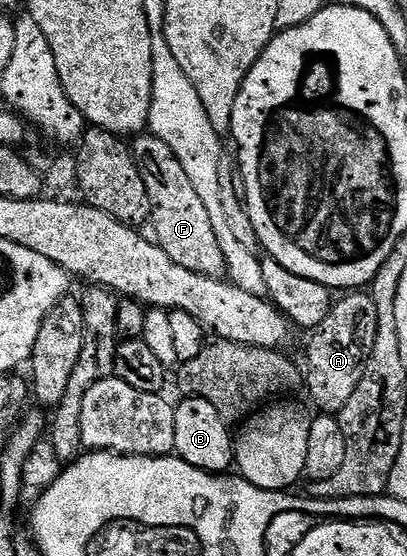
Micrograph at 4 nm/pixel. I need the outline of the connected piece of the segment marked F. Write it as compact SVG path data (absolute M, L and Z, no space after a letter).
M150 134L134 137L129 147L149 194L149 228L155 231L154 243L165 250L165 254L169 254L169 258L173 258L177 266L185 266L185 270L200 272L203 276L226 277L225 254L221 254L221 242L217 242L217 233L209 219L209 210L205 210L205 202L201 202L197 189L190 184L181 162L177 162L177 154L173 154L173 150L169 150L169 146L161 142L161 138Z

